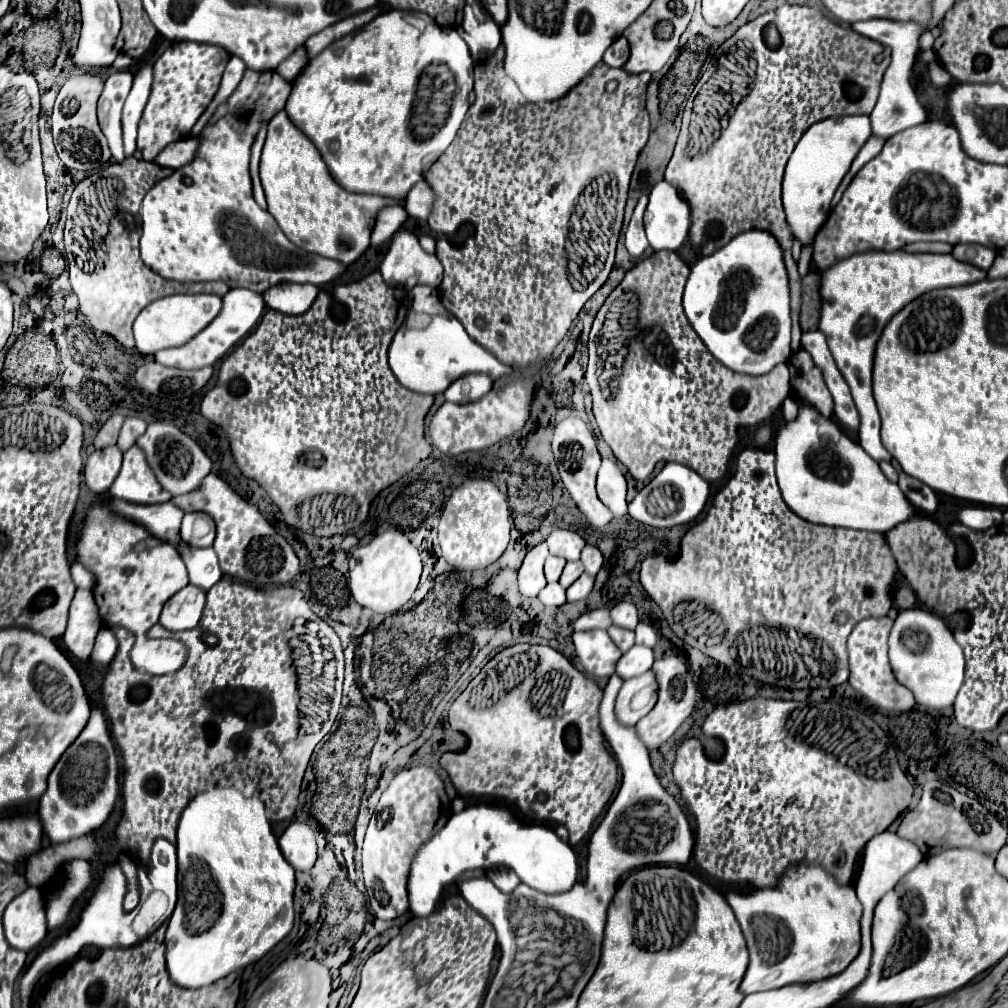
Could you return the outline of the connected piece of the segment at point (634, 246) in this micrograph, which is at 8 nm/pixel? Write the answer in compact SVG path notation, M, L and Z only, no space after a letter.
M641 196L637 206L635 206L635 212L633 212L633 218L629 222L629 228L625 232L625 246L627 246L629 254L635 256L635 258L641 256L645 252L645 248L649 246L645 230L643 230L643 212L645 212L645 206L647 206L647 196Z

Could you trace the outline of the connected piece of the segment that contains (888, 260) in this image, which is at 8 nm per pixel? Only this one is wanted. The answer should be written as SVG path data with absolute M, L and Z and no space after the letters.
M905 250L895 252L861 252L849 258L839 260L837 264L825 268L821 272L821 316L819 316L819 330L827 338L827 346L841 370L843 378L847 380L857 412L859 412L859 444L863 450L877 462L891 460L889 452L885 452L881 438L879 438L879 412L871 392L871 366L873 366L873 352L875 344L889 322L905 304L915 300L917 296L933 290L933 288L947 288L947 286L961 286L973 284L983 280L987 274L971 266L967 262L955 260L951 254L911 254Z

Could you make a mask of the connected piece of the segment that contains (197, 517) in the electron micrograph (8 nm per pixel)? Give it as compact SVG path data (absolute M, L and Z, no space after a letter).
M189 512L183 518L181 540L189 546L211 546L215 540L215 522L205 512Z

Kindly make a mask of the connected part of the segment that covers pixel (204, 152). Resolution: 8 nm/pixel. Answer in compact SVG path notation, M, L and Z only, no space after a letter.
M247 68L245 78L241 78L237 90L213 112L205 130L199 134L199 148L195 152L193 162L175 170L169 178L163 178L145 194L141 206L141 260L155 274L177 282L223 280L231 288L249 288L253 292L265 292L277 282L311 282L315 286L327 284L345 270L341 262L309 254L289 242L273 220L273 216L253 200L249 176L251 144L261 124L269 122L277 112L283 110L289 92L291 82L283 80L277 72L255 72Z

